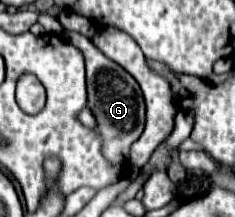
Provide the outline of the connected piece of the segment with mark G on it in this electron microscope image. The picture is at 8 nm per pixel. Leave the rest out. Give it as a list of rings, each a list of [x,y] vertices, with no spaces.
[[[68,33],[68,41],[78,47],[86,59],[86,81],[88,81],[88,107],[94,111],[98,119],[98,133],[104,139],[104,155],[112,163],[126,161],[128,163],[128,149],[130,145],[142,135],[144,131],[144,97],[138,87],[138,81],[118,63],[108,59],[92,45],[92,41],[80,33]]]

